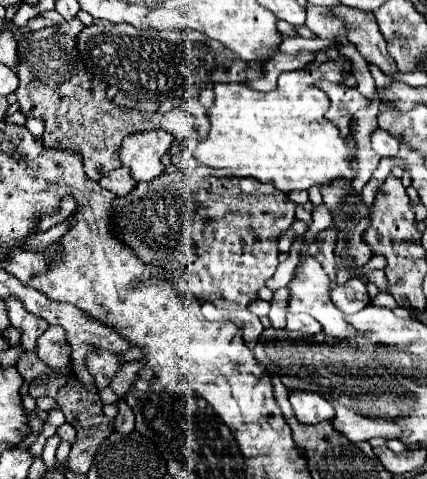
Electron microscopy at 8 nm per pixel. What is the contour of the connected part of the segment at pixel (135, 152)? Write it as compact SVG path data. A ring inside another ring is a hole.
M161 130L135 132L123 138L117 156L131 170L135 182L149 182L163 174L161 156L171 148L173 136Z

